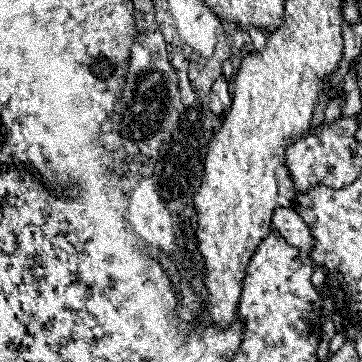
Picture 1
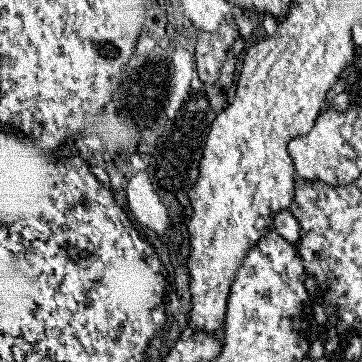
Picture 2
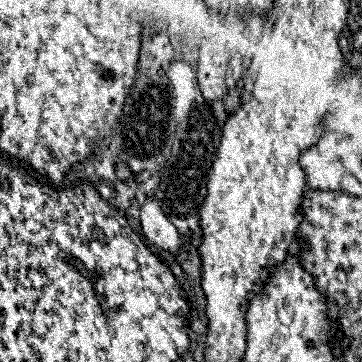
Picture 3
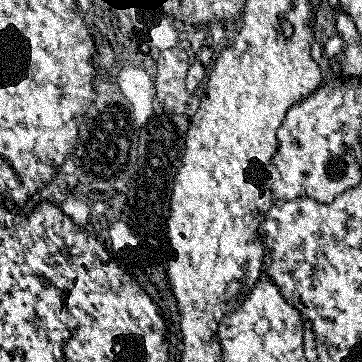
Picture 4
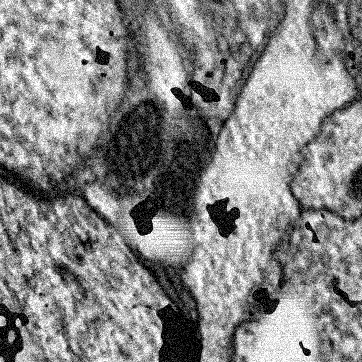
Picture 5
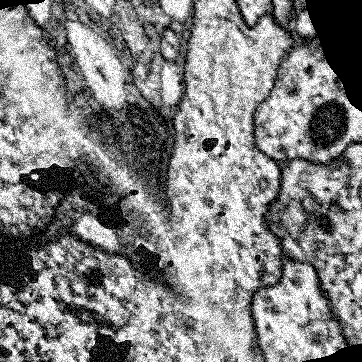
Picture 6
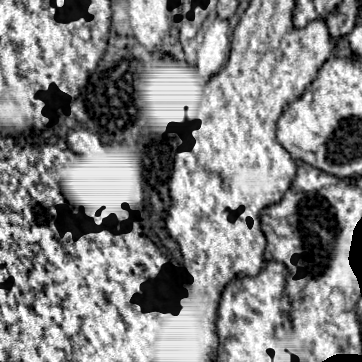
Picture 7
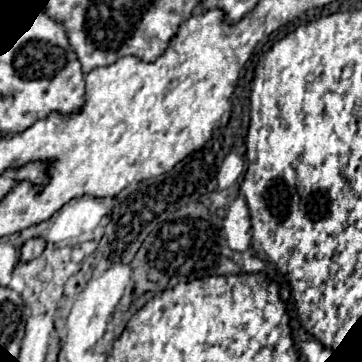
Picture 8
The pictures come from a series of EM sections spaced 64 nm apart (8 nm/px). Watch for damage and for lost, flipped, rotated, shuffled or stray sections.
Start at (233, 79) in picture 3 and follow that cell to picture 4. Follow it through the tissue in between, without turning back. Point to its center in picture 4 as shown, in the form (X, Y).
(195, 76)

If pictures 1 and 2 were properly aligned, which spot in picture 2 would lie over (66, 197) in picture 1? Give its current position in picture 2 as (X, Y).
(57, 163)

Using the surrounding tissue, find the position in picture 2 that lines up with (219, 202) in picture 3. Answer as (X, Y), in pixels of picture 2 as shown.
(207, 182)

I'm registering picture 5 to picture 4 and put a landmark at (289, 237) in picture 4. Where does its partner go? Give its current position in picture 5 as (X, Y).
(313, 248)

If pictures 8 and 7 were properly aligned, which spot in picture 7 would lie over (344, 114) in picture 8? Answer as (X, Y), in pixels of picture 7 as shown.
(78, 300)

